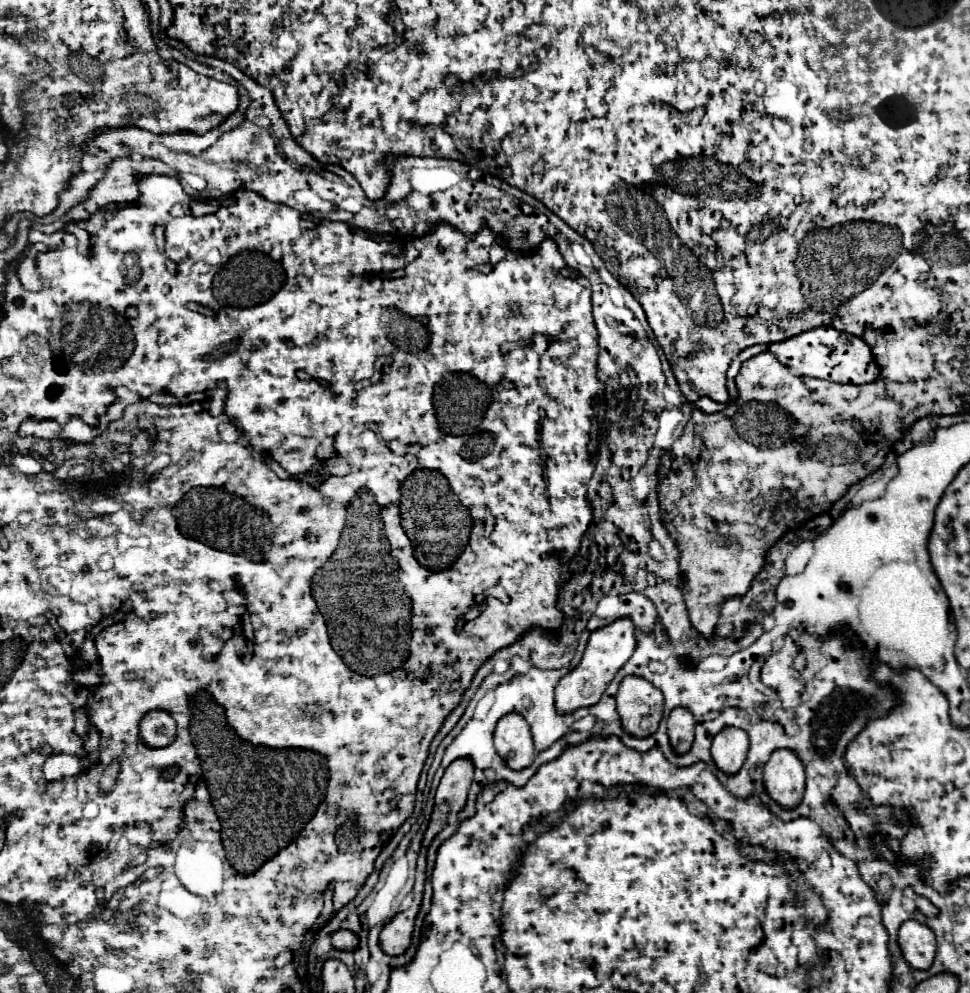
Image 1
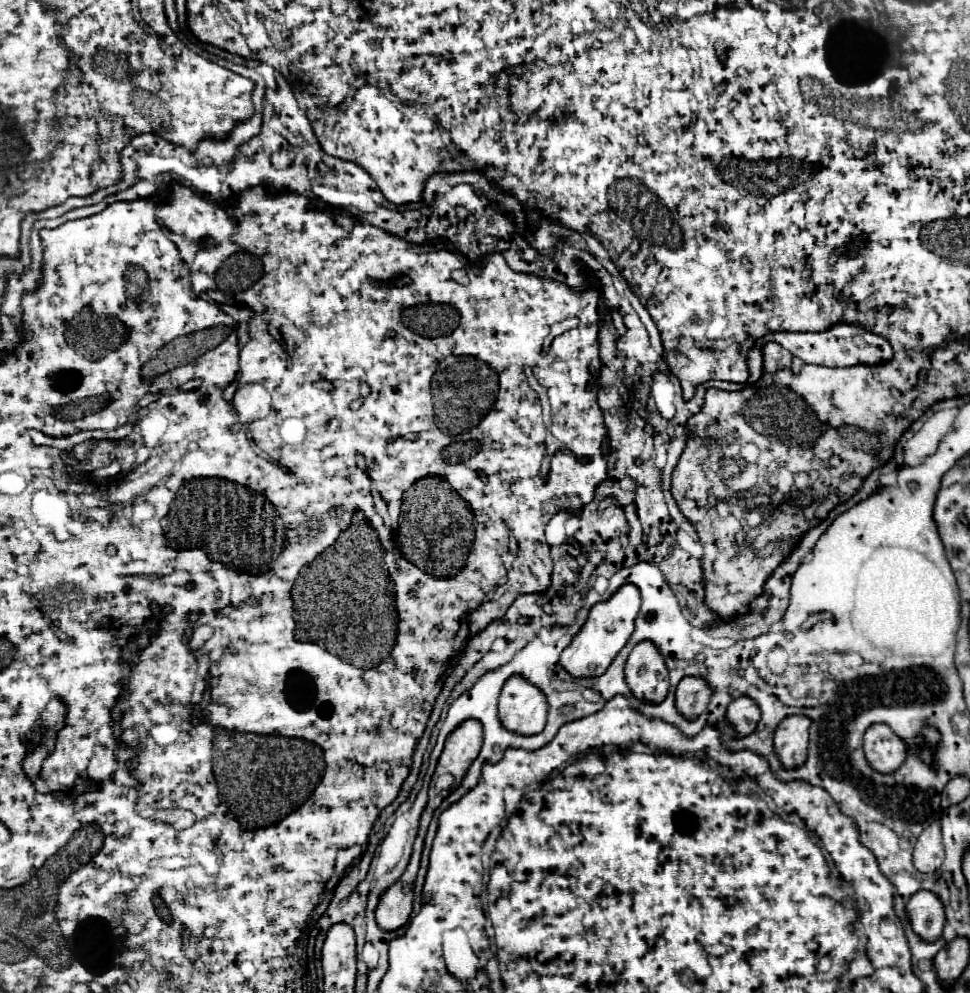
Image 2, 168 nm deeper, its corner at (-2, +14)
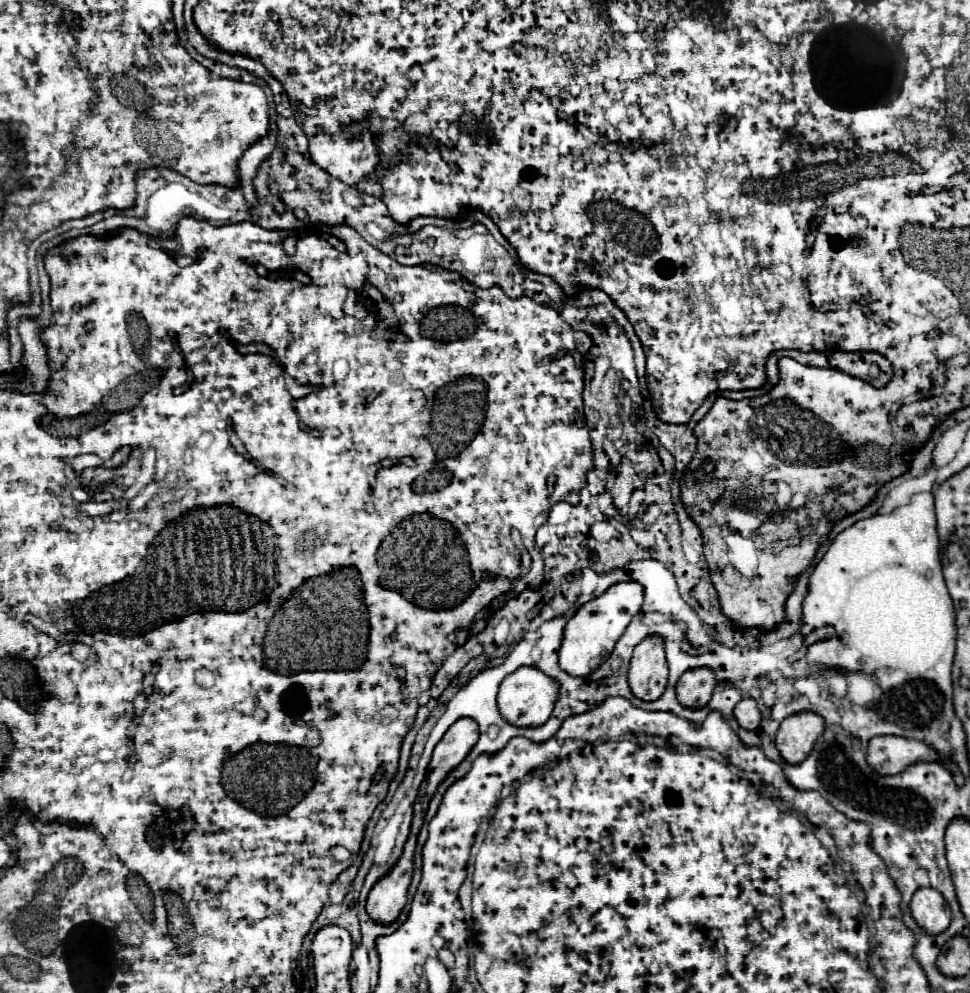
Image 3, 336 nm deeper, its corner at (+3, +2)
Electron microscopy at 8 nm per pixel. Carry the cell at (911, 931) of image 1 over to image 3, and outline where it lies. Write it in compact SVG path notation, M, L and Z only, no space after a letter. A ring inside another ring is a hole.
M931 886L919 888L911 900L911 914L915 922L929 934L943 932L951 922L951 910L941 892Z

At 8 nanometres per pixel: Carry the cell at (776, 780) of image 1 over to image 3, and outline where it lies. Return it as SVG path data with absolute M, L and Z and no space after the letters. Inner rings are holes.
M797 712L787 716L777 732L777 750L789 764L801 764L823 734L825 720L815 712Z

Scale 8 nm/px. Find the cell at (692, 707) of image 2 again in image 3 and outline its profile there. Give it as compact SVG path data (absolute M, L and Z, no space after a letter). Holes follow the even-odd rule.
M705 666L697 670L687 670L677 682L677 698L681 700L683 706L701 708L711 700L715 686L717 686L717 680L713 670Z

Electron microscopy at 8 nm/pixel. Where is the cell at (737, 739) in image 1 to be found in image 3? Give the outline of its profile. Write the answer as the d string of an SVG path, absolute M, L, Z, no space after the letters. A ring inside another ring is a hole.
M743 698L735 706L735 718L737 718L741 728L755 730L759 726L759 722L761 722L761 712L757 708L757 702L753 698Z

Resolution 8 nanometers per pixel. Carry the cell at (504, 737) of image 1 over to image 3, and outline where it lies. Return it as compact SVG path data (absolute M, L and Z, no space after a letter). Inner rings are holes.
M521 666L519 670L511 672L501 688L499 688L499 696L497 696L497 704L499 710L503 714L503 718L515 726L541 726L549 720L553 706L559 698L559 682L551 676L547 676L543 670L537 670L537 666Z

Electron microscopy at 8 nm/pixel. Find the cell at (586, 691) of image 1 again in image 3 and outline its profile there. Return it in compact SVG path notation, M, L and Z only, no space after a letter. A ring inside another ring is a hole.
M619 582L609 586L601 596L583 604L567 622L561 650L559 650L559 666L571 676L587 676L591 674L603 660L605 654L611 654L617 640L629 626L629 622L639 614L643 604L643 586L639 582Z

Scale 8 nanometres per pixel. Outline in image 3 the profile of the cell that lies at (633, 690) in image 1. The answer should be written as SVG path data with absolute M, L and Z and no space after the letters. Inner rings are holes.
M651 634L633 650L629 666L629 686L641 700L657 700L667 686L667 660L663 638Z

